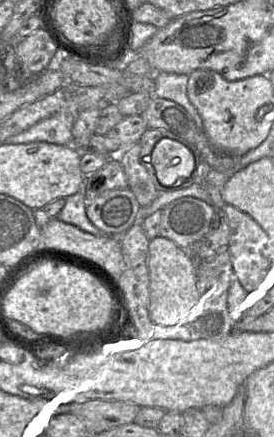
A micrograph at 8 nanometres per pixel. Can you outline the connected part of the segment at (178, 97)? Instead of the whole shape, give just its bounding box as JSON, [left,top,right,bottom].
[154,72,204,130]

